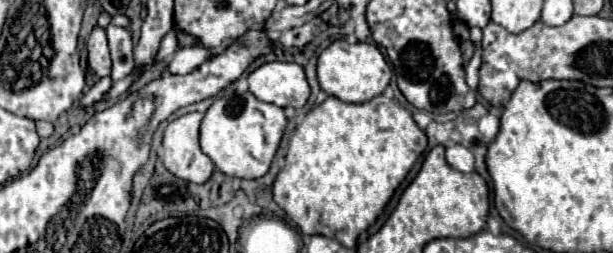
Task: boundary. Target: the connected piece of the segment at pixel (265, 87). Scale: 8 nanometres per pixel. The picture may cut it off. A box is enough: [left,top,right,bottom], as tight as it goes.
[249,62,311,108]

